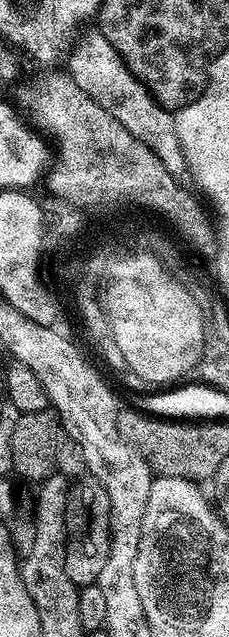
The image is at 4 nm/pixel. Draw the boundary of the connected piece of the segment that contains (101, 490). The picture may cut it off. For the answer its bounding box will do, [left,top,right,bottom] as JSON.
[65,475,111,586]

